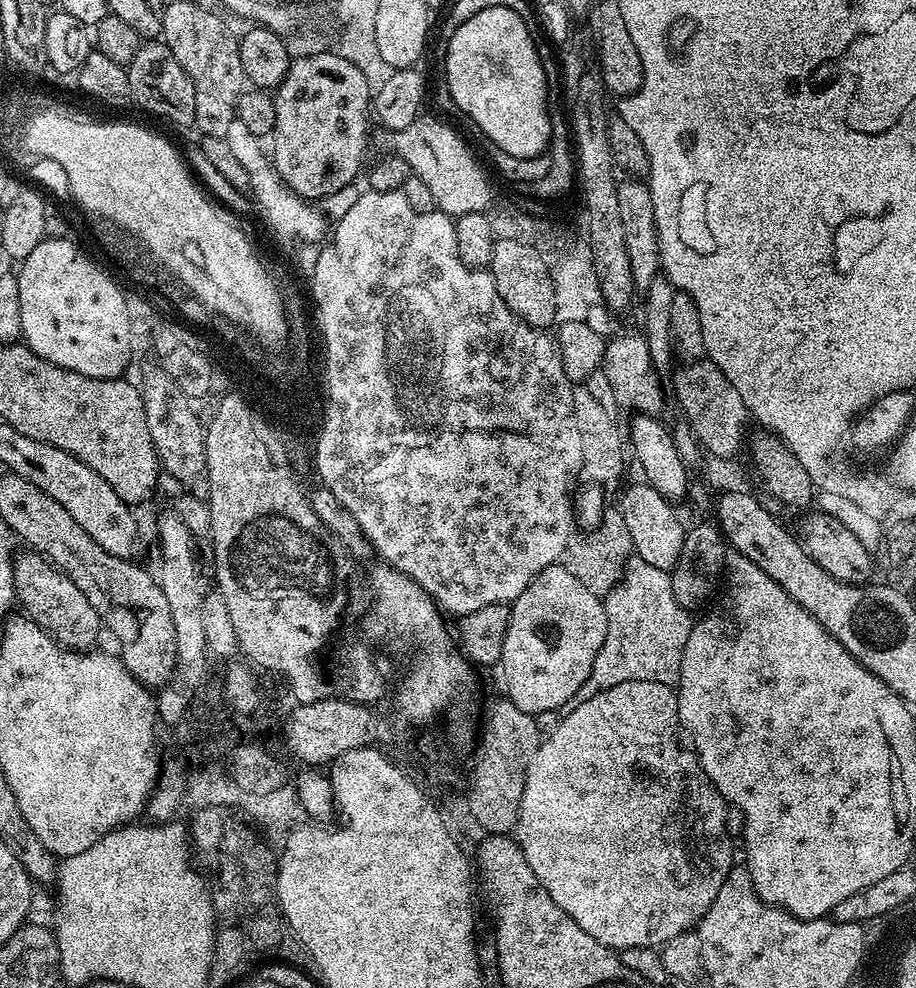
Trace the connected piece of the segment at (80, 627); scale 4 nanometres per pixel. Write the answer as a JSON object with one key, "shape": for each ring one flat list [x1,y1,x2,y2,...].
{"shape":[[24,550,24,553,19,553,13,559,12,584,15,587,15,601,18,606,22,606,21,611,29,620,50,633,57,643,69,651,89,651,97,645,95,642,102,633,99,614,73,580,49,564,40,553]]}

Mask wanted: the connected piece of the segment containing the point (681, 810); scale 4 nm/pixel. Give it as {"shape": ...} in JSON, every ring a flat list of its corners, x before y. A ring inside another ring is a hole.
{"shape":[[635,680,610,686,610,690,602,690,594,694,594,698,586,698,586,702,569,707,559,717,557,725,541,739,538,750,534,750,524,771,522,806,518,810,514,839,546,894,550,894,550,898,554,898,554,902,562,906,562,910,566,910,566,914,574,918,576,925,586,930,590,938,613,950,634,946,659,949,678,934,690,931,704,917,714,898,718,898,722,882,726,882,732,872,734,861,732,840,728,837,728,812,729,805,702,770,699,756,686,743,680,726,676,688,662,682]]}

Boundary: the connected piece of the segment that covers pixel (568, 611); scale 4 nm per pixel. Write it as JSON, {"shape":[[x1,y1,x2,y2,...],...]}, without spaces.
{"shape":[[560,562,542,570,522,590,522,594,511,601,508,609,508,625,500,647,499,667,504,668,504,680,508,683,507,699,518,706,518,710,538,716,540,711,560,710,571,705,578,694,578,686,590,678,594,658,602,650,606,638,606,610,604,601,590,591]]}

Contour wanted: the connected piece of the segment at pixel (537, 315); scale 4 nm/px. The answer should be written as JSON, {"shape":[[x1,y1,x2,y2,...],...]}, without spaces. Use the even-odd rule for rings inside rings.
{"shape":[[514,238,497,239,492,251,490,271,494,286,498,286,498,294,502,294,502,302,506,302,506,306,510,306,510,310,520,320,545,330,551,329,552,323,557,323,555,304,558,295,546,263,534,245,528,244,526,240]]}

